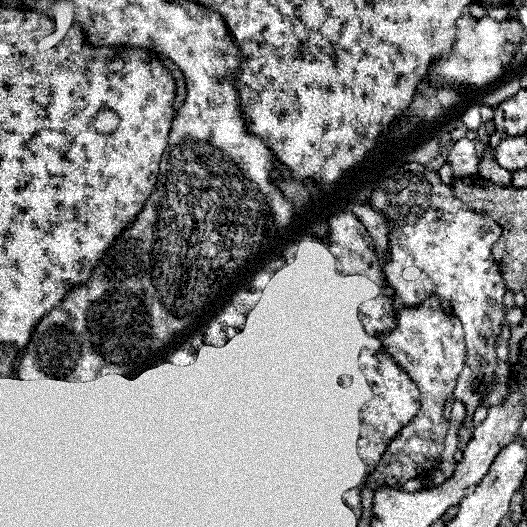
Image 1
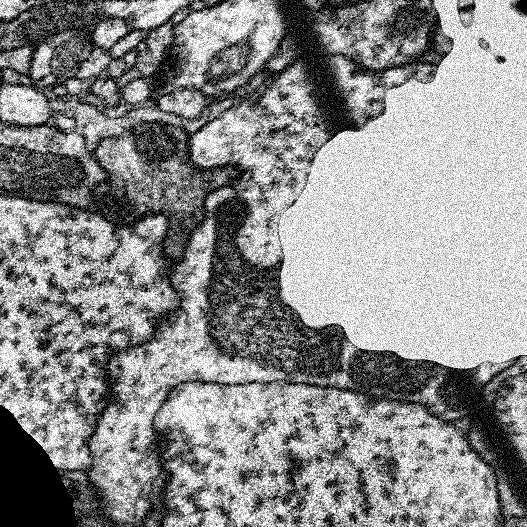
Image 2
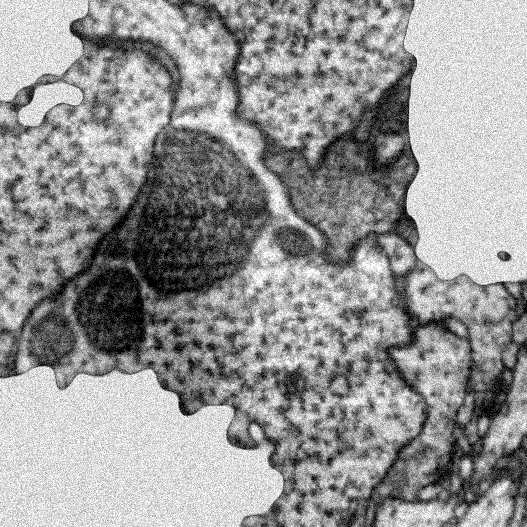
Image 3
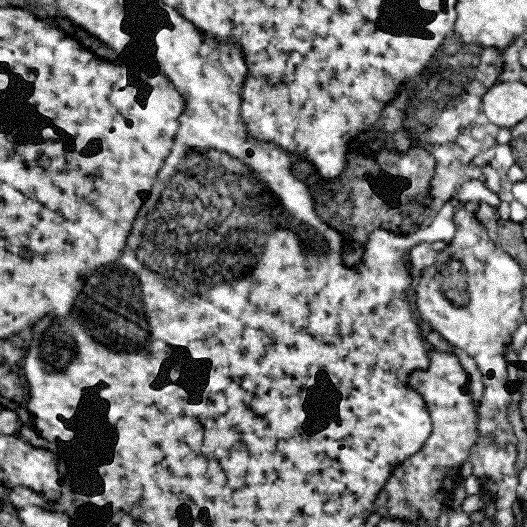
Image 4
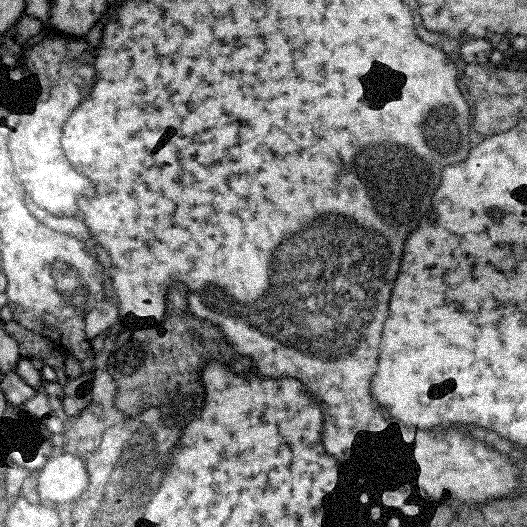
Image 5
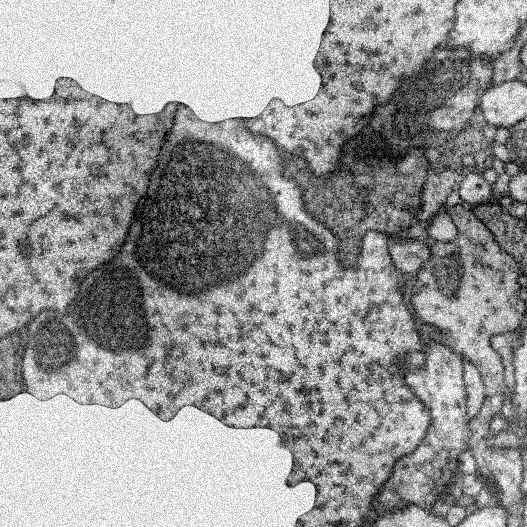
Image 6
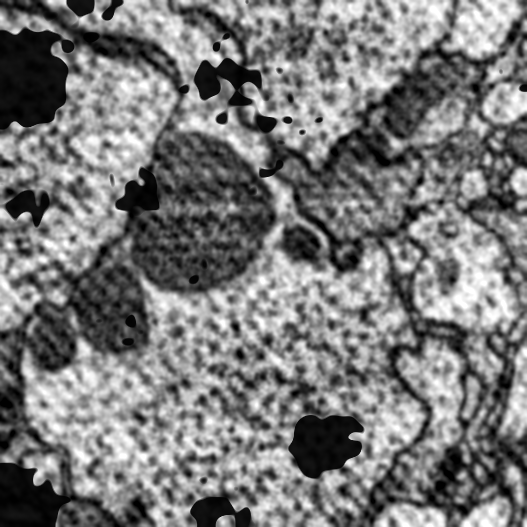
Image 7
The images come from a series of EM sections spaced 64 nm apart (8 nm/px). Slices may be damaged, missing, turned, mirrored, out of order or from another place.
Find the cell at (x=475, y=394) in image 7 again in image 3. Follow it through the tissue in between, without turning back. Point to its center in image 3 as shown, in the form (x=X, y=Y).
(x=465, y=414)

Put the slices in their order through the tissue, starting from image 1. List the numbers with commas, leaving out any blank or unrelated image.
1, 3, 7, 6, 4, 5, 2

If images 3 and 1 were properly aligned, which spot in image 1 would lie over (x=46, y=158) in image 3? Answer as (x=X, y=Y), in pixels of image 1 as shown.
(x=52, y=168)

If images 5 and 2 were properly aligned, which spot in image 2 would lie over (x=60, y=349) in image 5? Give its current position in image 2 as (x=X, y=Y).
(x=153, y=75)

